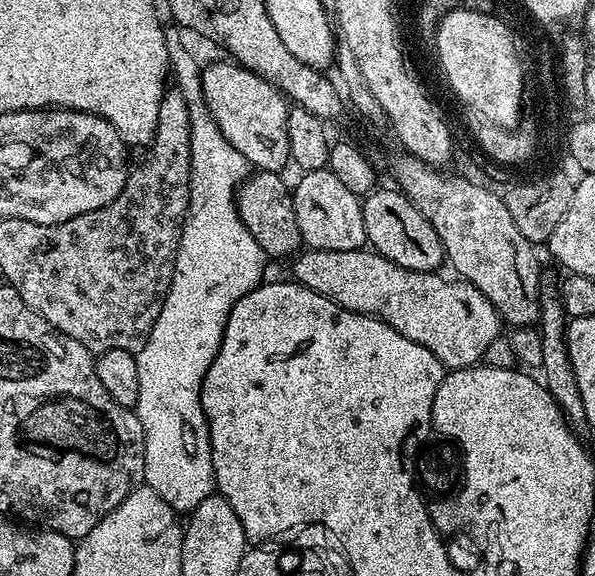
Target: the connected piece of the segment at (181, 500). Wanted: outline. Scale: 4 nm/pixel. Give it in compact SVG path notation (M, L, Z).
M173 33L166 36L166 47L170 51L172 71L178 74L177 86L186 99L190 114L190 204L182 226L180 245L174 262L174 280L166 294L160 317L144 341L144 349L136 352L136 370L140 376L140 397L138 398L138 420L144 429L146 460L144 461L145 486L151 487L176 513L191 513L205 498L215 494L214 470L210 430L202 408L202 382L222 344L228 313L240 297L263 282L268 257L260 249L256 237L238 218L236 210L236 188L251 174L250 162L244 153L236 153L216 125L212 113L202 98L203 68L182 48L182 43Z

